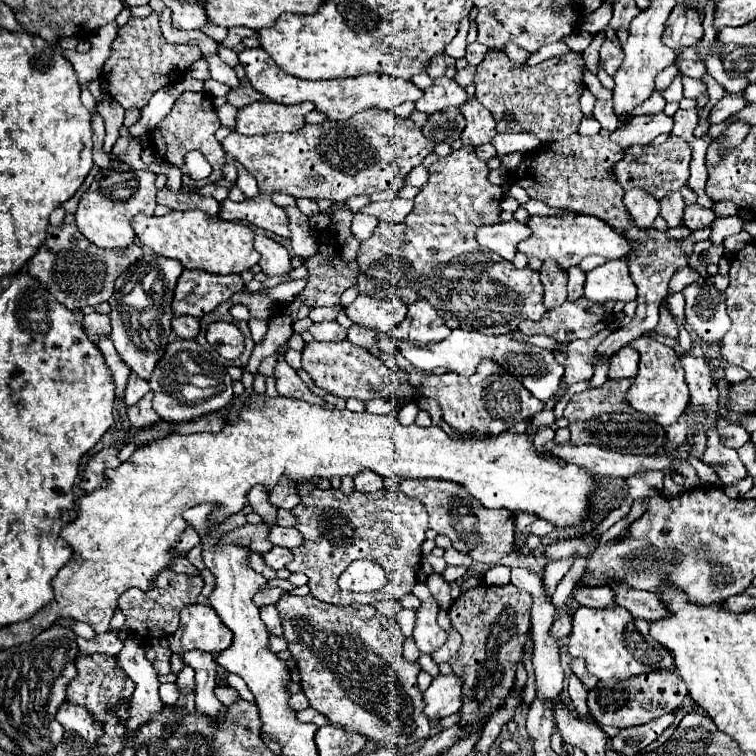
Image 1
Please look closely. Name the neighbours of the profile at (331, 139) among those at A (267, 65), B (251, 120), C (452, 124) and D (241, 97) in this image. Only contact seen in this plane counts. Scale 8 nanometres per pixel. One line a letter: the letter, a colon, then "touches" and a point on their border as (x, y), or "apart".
A: touches (359, 111)
B: touches (268, 133)
C: touches (426, 136)
D: apart

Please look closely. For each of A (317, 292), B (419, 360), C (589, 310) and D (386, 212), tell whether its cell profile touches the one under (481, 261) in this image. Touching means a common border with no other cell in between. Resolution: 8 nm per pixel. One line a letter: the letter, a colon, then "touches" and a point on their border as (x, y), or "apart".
A: touches (357, 271)
B: touches (480, 331)
C: touches (531, 319)
D: touches (402, 220)

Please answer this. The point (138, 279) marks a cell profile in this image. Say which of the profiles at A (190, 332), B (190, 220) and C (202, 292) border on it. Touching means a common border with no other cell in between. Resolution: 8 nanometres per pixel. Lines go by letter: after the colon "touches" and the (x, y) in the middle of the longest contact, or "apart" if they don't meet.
A: touches (171, 325)
B: touches (165, 256)
C: touches (173, 293)

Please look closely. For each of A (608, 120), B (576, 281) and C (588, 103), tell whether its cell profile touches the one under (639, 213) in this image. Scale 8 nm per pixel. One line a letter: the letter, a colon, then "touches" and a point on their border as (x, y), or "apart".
A: apart
B: apart
C: apart

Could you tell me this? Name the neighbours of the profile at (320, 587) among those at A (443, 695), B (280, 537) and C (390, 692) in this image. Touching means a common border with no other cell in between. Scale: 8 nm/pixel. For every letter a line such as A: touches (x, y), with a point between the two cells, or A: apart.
A: apart
B: touches (301, 536)
C: touches (339, 604)

